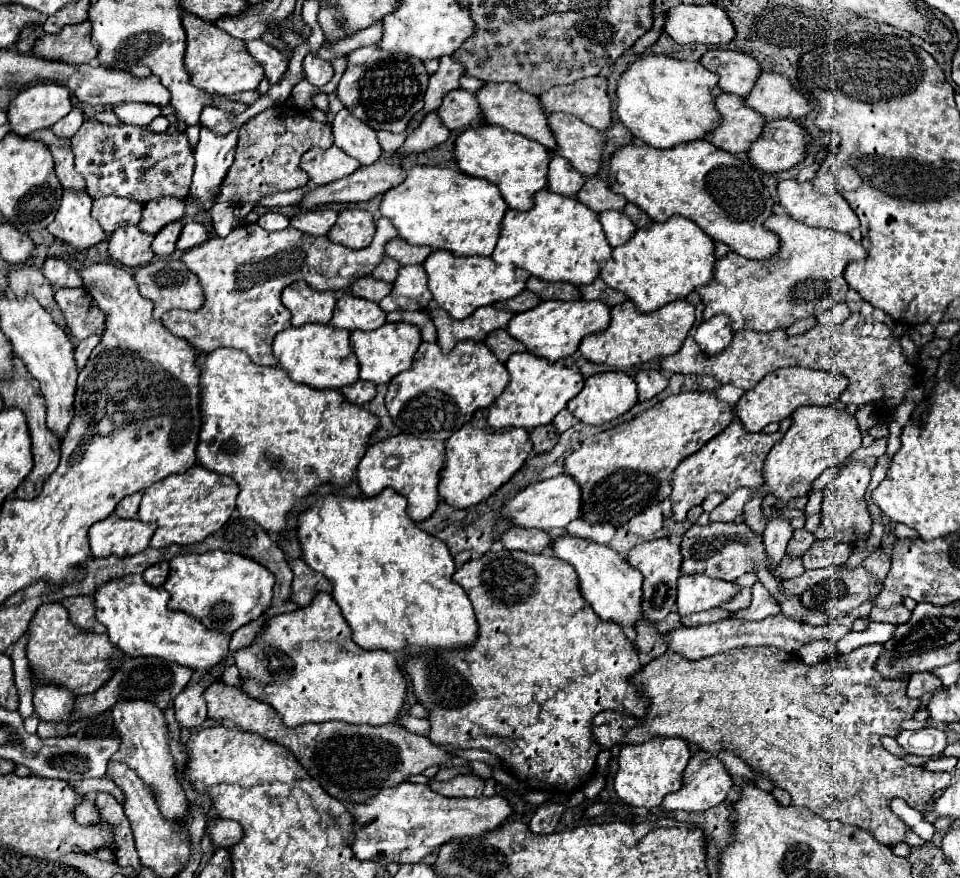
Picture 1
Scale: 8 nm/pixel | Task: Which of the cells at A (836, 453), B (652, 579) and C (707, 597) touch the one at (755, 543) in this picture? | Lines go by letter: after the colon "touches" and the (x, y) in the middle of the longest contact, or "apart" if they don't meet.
A: touches (766, 552)
B: touches (681, 555)
C: touches (708, 575)

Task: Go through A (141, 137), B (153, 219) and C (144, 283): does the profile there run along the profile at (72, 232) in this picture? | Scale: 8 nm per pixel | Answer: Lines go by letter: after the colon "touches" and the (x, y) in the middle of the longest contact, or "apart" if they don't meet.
A: touches (89, 195)
B: apart
C: apart

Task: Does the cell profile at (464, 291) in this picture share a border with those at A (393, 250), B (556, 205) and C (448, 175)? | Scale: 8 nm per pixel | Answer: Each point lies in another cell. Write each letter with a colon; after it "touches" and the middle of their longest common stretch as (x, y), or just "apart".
A: touches (427, 257)
B: touches (510, 265)
C: touches (461, 255)

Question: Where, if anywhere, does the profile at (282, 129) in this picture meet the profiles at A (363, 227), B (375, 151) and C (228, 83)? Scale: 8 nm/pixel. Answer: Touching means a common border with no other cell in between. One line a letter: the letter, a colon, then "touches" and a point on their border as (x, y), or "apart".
A: apart
B: touches (332, 134)
C: apart

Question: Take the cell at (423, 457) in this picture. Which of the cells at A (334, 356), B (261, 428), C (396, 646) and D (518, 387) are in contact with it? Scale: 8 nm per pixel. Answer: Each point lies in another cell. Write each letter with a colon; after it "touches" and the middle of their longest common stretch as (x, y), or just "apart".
A: apart
B: touches (360, 459)
C: touches (401, 495)
D: apart

